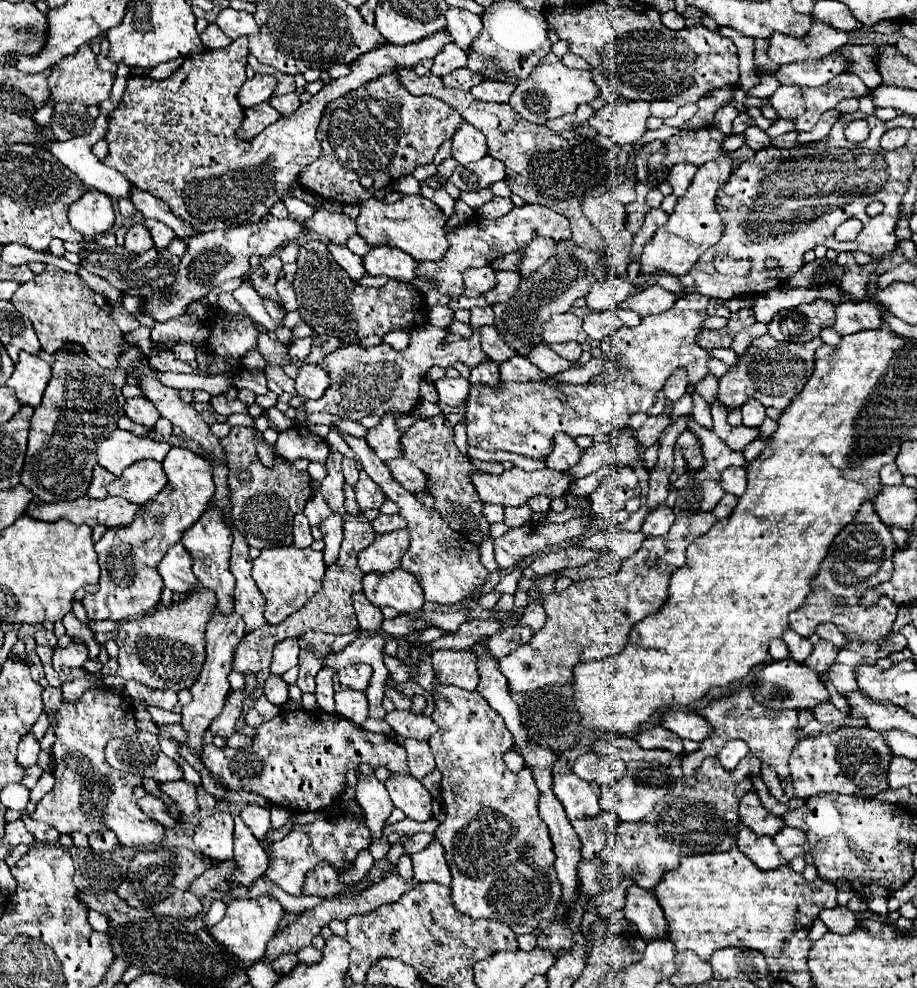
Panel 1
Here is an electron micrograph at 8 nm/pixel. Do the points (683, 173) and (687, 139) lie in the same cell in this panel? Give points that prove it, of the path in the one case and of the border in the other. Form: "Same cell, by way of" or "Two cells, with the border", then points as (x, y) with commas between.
Two cells, with the border (667, 181), (667, 171), (670, 171), (673, 167), (675, 167), (676, 164), (690, 163), (698, 167)

